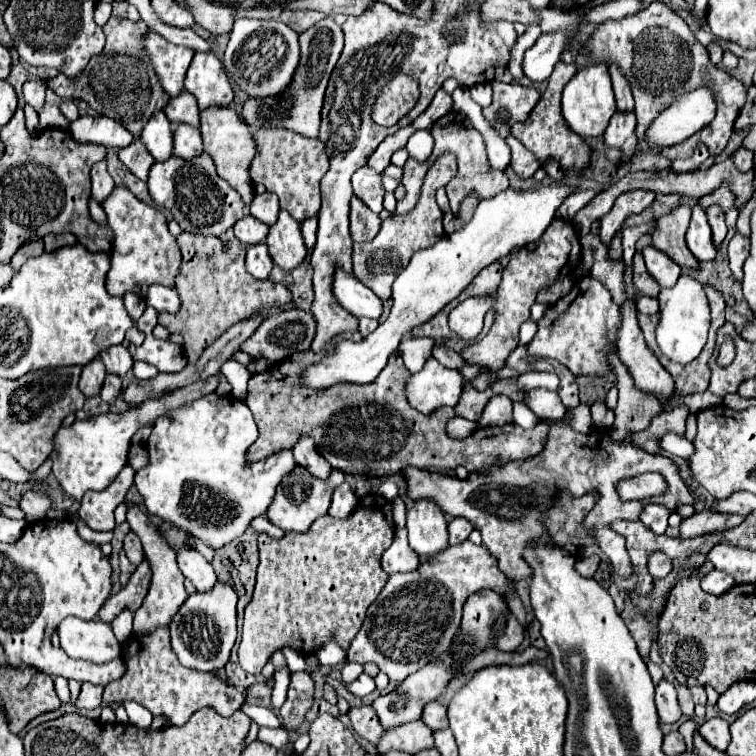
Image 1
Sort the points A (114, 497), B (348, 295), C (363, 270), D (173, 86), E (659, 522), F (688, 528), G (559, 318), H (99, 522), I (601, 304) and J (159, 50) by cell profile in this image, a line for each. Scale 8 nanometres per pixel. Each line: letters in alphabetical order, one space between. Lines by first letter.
A H
B
C
D J
E
F
G I

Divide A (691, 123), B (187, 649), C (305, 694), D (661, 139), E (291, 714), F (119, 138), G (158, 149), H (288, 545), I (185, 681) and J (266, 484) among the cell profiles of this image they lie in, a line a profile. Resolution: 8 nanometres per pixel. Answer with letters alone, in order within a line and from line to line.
A D
B
C E
F
G
H
I
J

